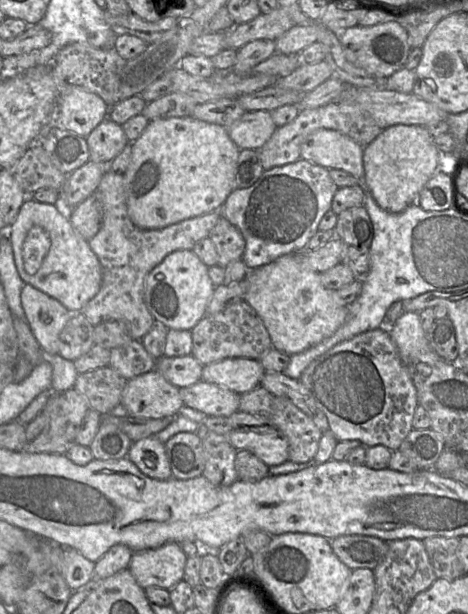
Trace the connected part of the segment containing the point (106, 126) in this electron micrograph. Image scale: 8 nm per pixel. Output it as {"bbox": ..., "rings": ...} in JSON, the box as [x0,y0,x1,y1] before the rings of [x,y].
{"bbox":[86,118,128,163],"rings":[[[105,118],[86,137],[90,160],[96,163],[110,163],[119,155],[128,143],[121,125],[110,118]]]}

